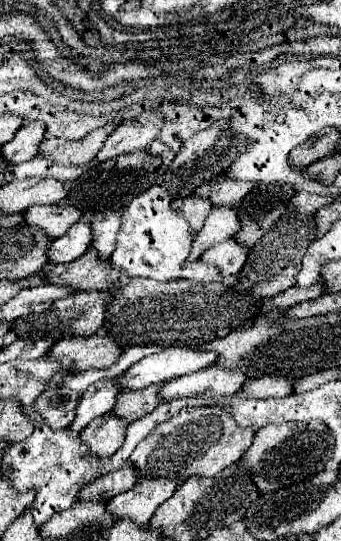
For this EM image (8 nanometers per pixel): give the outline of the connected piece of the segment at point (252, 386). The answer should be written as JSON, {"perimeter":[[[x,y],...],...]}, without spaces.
{"perimeter":[[[259,378],[259,380],[247,380],[245,386],[235,394],[235,398],[281,398],[293,392],[293,382],[285,378]]]}

